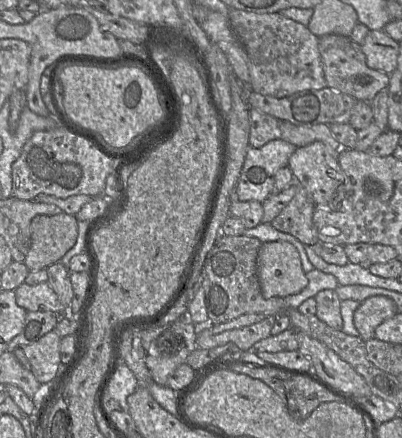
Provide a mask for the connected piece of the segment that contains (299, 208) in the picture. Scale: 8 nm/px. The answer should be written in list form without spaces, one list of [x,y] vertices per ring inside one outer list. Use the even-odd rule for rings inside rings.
[[[296,181],[296,192],[288,205],[271,221],[271,225],[281,232],[293,235],[304,245],[319,242],[313,223],[315,204],[304,187]]]

